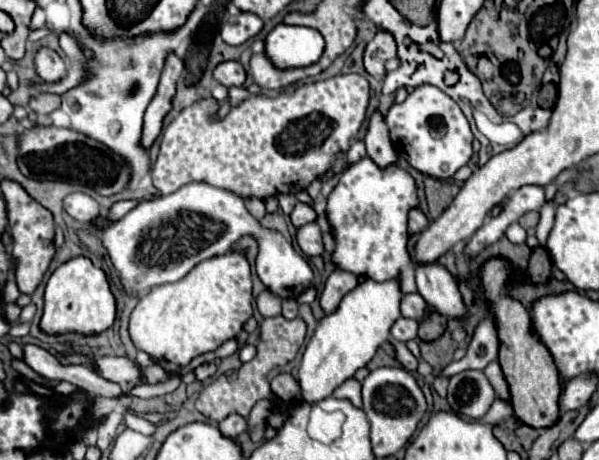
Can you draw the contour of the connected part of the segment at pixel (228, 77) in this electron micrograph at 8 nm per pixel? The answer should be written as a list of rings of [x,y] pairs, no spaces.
[[[223,61],[221,65],[217,65],[213,75],[225,87],[233,87],[233,85],[243,85],[245,83],[245,69],[241,67],[239,61]]]

